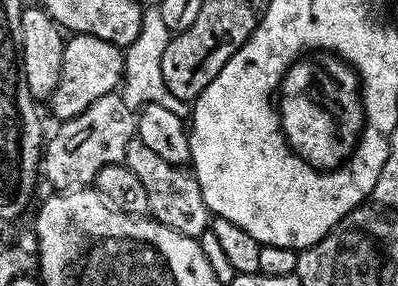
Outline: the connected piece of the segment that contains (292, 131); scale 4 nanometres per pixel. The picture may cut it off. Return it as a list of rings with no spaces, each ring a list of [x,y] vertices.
[[[295,54],[287,64],[283,66],[283,72],[278,73],[279,80],[275,81],[275,88],[271,88],[267,95],[269,114],[279,114],[280,128],[287,139],[287,143],[302,159],[316,171],[326,171],[329,174],[343,172],[347,164],[355,158],[355,152],[359,152],[359,146],[349,146],[349,140],[353,136],[353,126],[347,126],[347,138],[345,144],[339,142],[335,134],[333,120],[315,106],[313,102],[313,88],[323,88],[319,72],[311,66],[311,58],[305,54]]]

